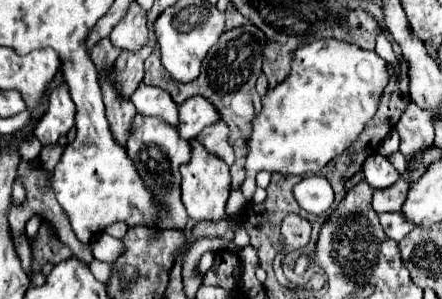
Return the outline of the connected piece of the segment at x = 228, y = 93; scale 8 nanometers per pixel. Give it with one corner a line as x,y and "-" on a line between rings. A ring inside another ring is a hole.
246,23
242,27
236,27
232,31
222,33
222,37
216,41
216,45
206,55
206,61
202,63
200,77
196,81
190,81
190,83
178,83
170,77
170,73
160,63
160,51
158,49
154,49
152,55
144,63
144,67
146,67
144,83
168,91
176,105
182,105
188,97
194,97
194,95
202,95
208,101
212,101
212,105
220,113
220,119
230,129
230,145
236,153
236,161
230,167
230,171
232,171
232,189
240,189
242,181
246,179
244,163
246,163
246,139
248,139
248,133
252,129
250,121
262,109
262,103
260,103
260,97
258,97
254,85
256,85
256,79
262,71
264,45
266,45
264,33
252,23

